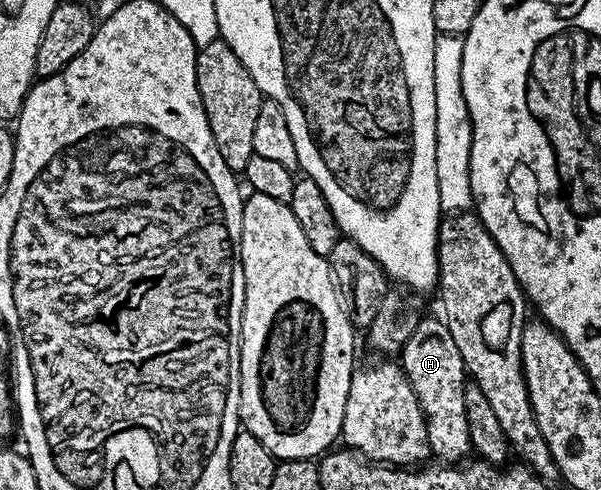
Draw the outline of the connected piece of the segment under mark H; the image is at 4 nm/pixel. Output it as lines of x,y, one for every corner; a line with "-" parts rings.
421,317
418,328
410,332
406,344
400,348
398,365
414,396
418,396
418,404
426,420
431,457
444,464
463,463
472,454
464,400
466,371
462,364
462,352
458,352
454,336
450,336
450,328
439,317

